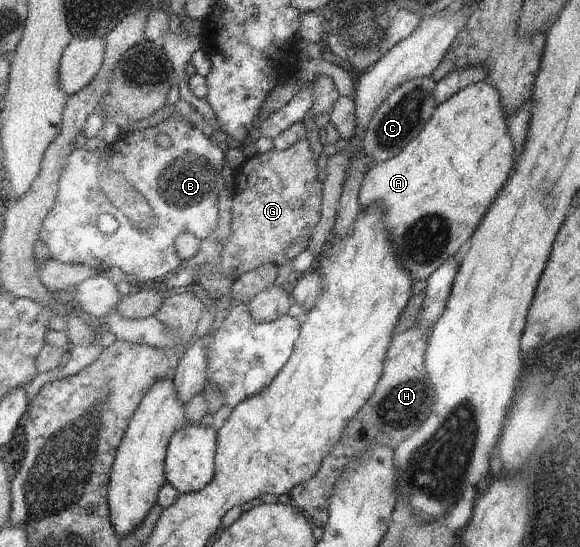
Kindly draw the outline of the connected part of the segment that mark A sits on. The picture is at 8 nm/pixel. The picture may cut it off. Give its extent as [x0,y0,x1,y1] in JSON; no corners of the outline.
[358,79,515,283]

